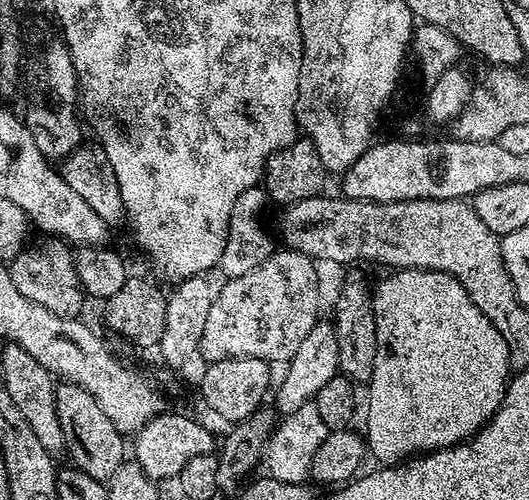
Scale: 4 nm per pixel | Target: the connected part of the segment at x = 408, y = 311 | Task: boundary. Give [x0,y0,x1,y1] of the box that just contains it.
[364,269,512,463]

